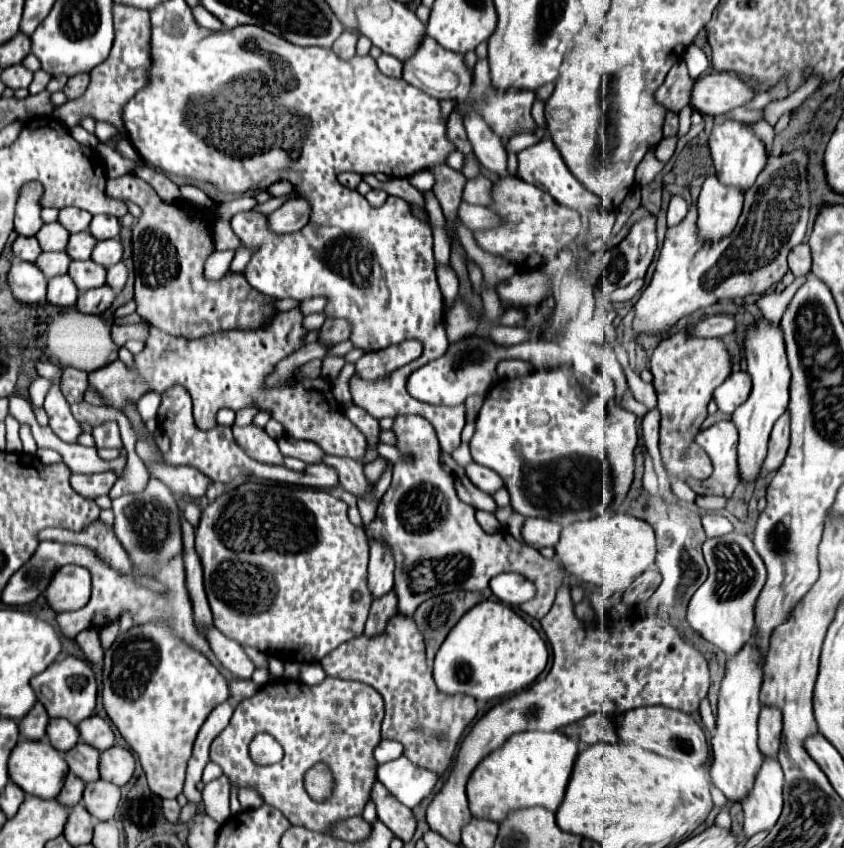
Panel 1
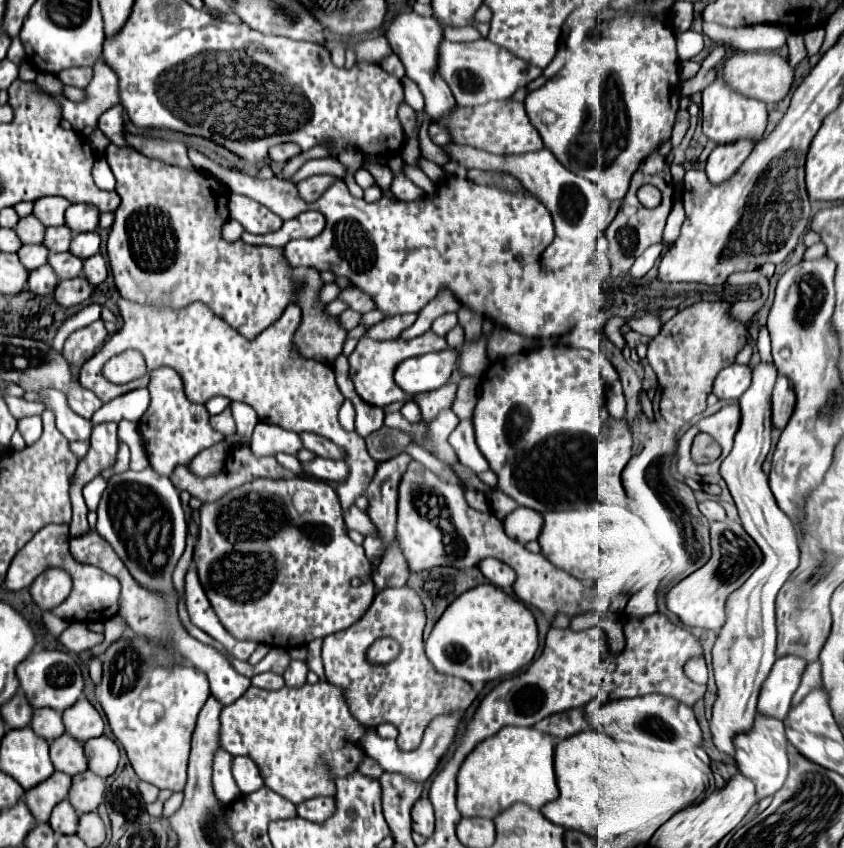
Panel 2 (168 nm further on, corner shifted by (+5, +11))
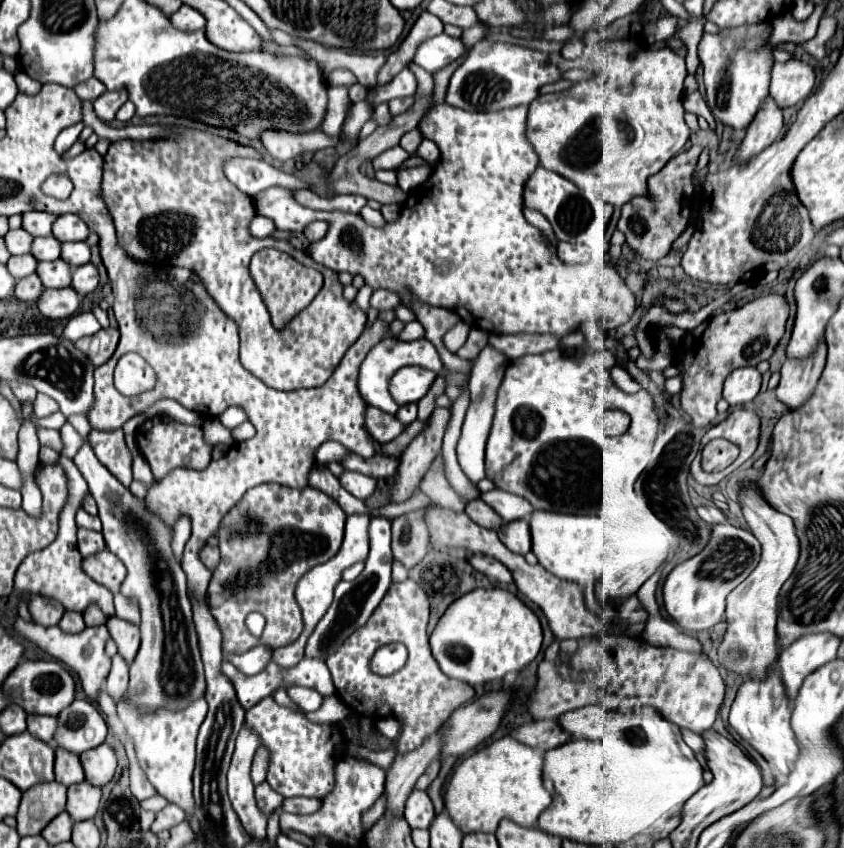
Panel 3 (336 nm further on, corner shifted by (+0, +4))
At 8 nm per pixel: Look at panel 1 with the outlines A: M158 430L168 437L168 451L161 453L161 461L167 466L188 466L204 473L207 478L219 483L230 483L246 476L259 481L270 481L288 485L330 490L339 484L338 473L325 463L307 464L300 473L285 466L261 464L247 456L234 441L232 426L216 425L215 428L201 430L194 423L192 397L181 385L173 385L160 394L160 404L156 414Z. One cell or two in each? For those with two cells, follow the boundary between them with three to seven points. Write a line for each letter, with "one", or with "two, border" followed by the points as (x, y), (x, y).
A: one

